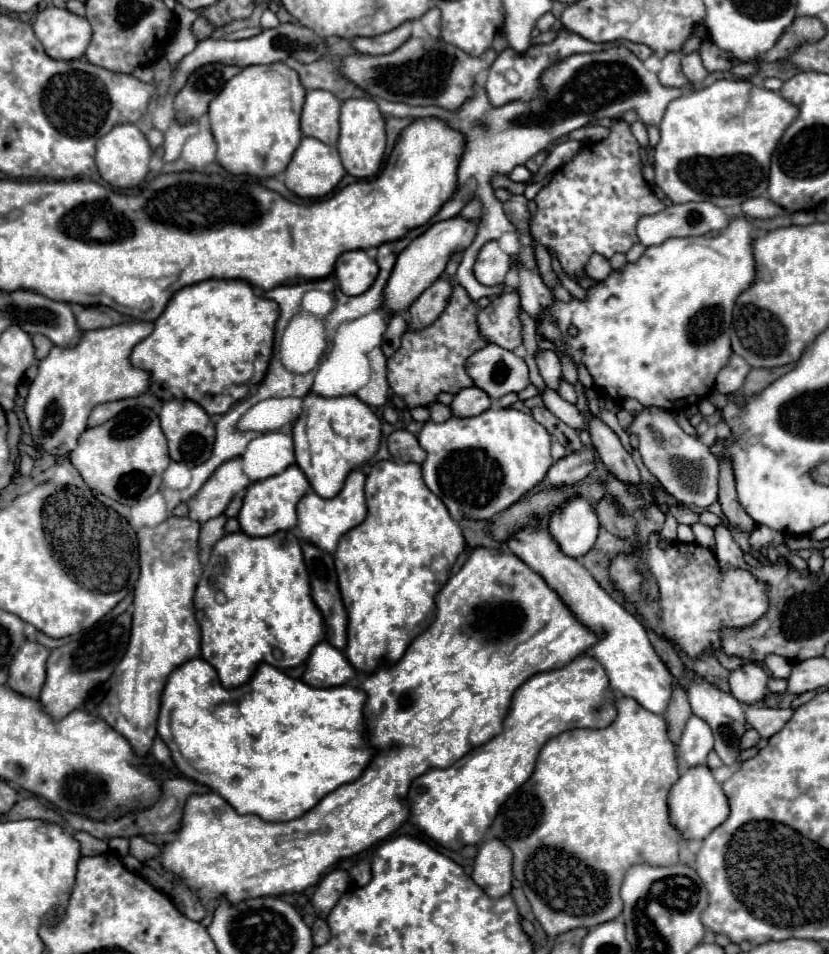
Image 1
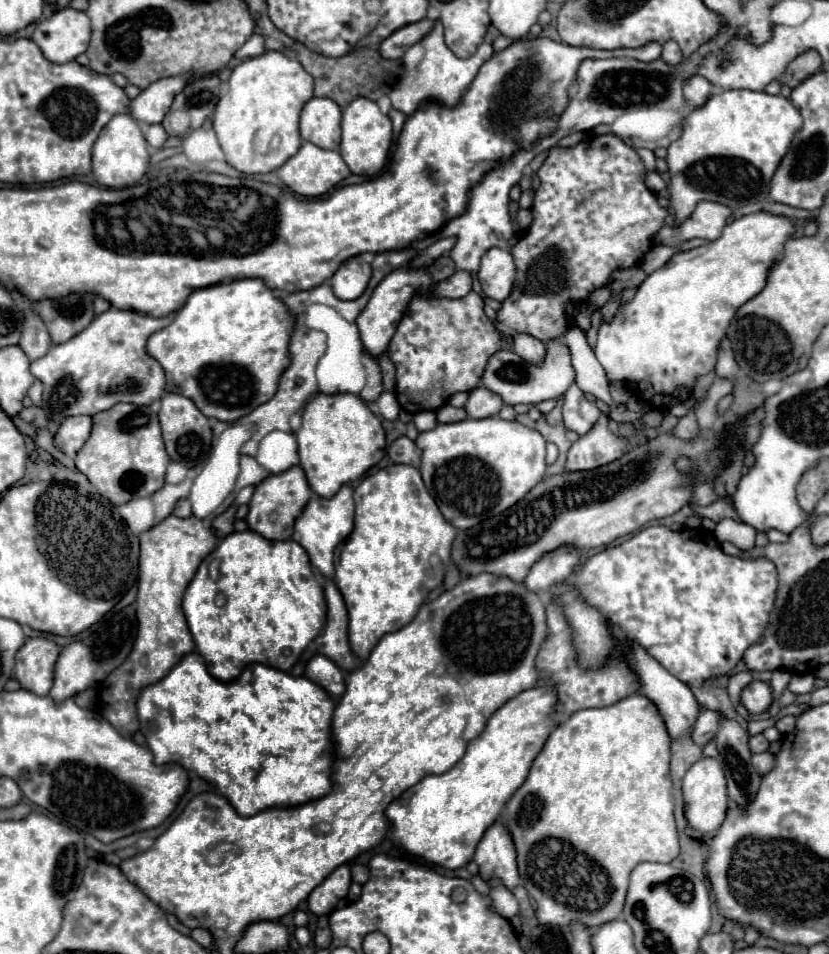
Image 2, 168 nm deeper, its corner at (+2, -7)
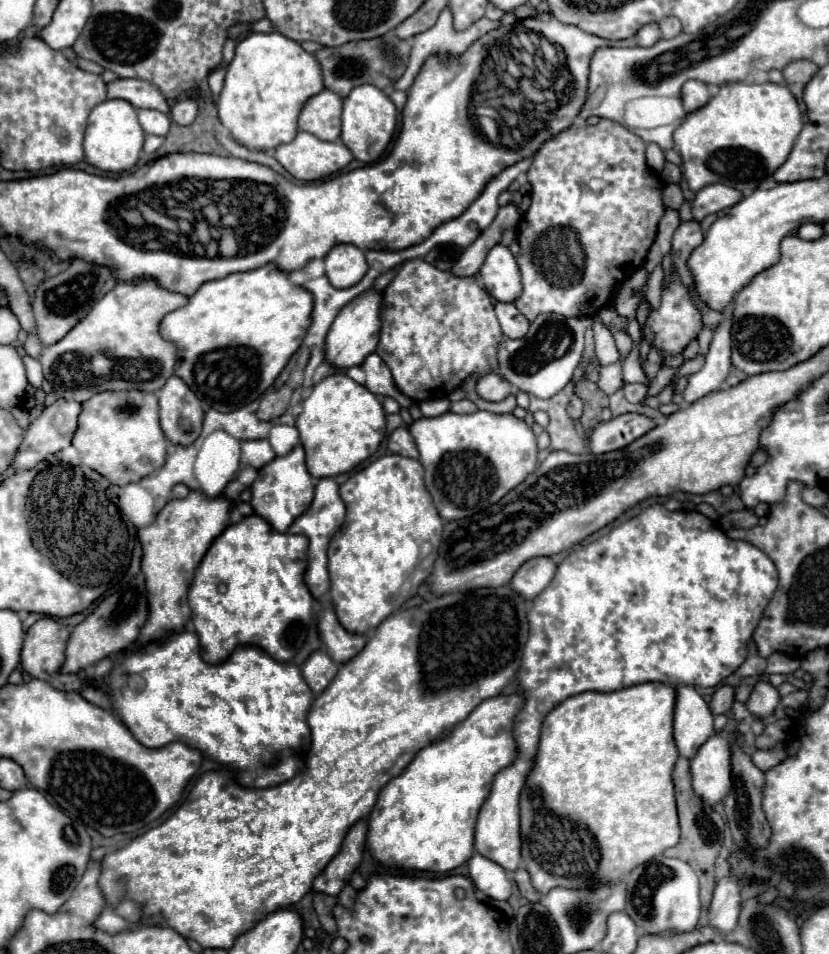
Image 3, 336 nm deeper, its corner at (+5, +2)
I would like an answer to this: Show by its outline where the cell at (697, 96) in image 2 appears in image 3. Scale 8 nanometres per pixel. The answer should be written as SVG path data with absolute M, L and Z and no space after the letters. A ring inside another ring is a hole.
M688 80L682 86L682 94L680 96L682 96L682 104L684 104L686 112L698 110L700 106L704 106L710 100L708 86L704 82L696 82L696 80Z

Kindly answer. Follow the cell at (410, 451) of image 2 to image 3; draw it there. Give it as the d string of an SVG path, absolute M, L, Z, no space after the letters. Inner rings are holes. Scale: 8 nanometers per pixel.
M396 428L396 430L390 434L390 438L388 438L388 448L390 448L390 452L394 452L394 454L408 456L408 458L418 458L418 450L416 450L414 438L412 438L412 434L408 432L408 428Z

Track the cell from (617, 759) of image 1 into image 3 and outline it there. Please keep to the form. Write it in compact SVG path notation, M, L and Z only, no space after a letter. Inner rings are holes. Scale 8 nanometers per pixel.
M646 682L608 694L582 692L566 698L544 718L532 770L520 794L522 864L540 894L556 886L568 890L610 886L678 842L672 786L672 768L678 758L672 738L674 698L672 686Z

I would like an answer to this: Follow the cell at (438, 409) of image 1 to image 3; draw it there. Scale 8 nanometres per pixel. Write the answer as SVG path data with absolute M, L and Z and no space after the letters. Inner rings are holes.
M466 398L450 404L450 412L454 412L454 414L472 414L472 412L476 412L476 410L478 410L476 404L474 404L472 400L466 400Z

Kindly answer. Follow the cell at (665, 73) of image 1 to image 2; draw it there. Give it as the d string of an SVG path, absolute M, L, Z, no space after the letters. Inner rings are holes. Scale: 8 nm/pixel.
M673 39L665 41L665 43L663 43L663 53L661 53L661 57L663 57L665 63L679 63L683 55L681 55L681 49L679 49L677 41L673 41Z

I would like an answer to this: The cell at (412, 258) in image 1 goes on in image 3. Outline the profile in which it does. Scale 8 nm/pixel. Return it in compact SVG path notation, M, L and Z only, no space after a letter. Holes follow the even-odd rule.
M376 288L366 290L364 294L356 296L340 314L336 316L332 330L326 338L326 360L330 360L338 368L360 366L368 354L372 354L380 340L380 306L382 306L382 292Z

